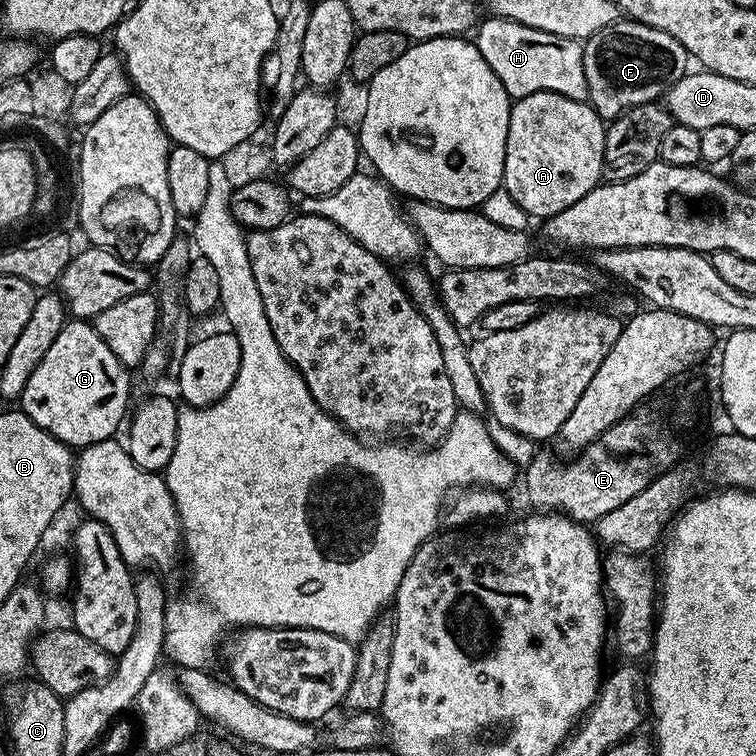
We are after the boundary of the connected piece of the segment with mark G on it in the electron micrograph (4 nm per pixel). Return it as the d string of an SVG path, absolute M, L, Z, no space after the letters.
M72 318L54 338L34 374L30 374L18 404L41 430L79 450L87 444L113 439L119 428L121 431L129 411L128 391L132 388L128 376L129 369L114 358L95 327L89 321Z

